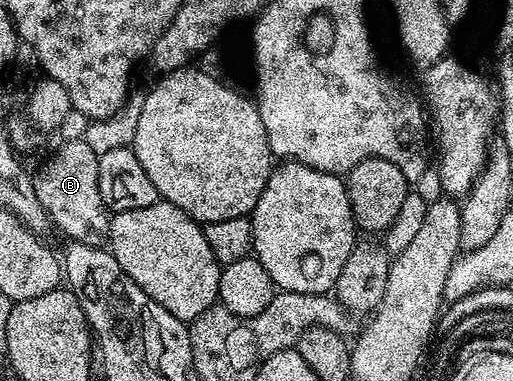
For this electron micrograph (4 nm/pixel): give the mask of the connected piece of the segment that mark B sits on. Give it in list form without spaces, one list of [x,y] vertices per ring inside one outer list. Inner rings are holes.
[[[87,139],[62,142],[59,149],[43,162],[42,166],[33,173],[34,192],[38,200],[47,210],[49,221],[65,235],[68,240],[81,242],[82,245],[103,247],[107,243],[110,214],[102,202],[98,191],[98,160],[99,153],[87,142]]]

